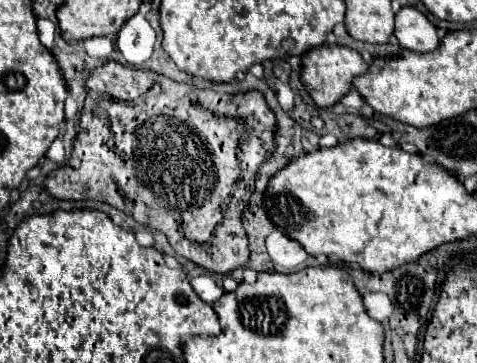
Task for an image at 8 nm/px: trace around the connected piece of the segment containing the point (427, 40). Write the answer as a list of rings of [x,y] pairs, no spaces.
[[[404,6],[396,12],[394,36],[398,38],[402,48],[414,52],[432,52],[440,44],[436,26],[414,6]]]

